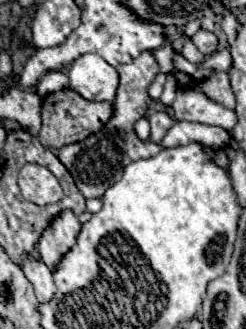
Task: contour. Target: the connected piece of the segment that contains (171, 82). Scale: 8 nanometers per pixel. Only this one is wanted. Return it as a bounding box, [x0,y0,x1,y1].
[160,68,178,106]

